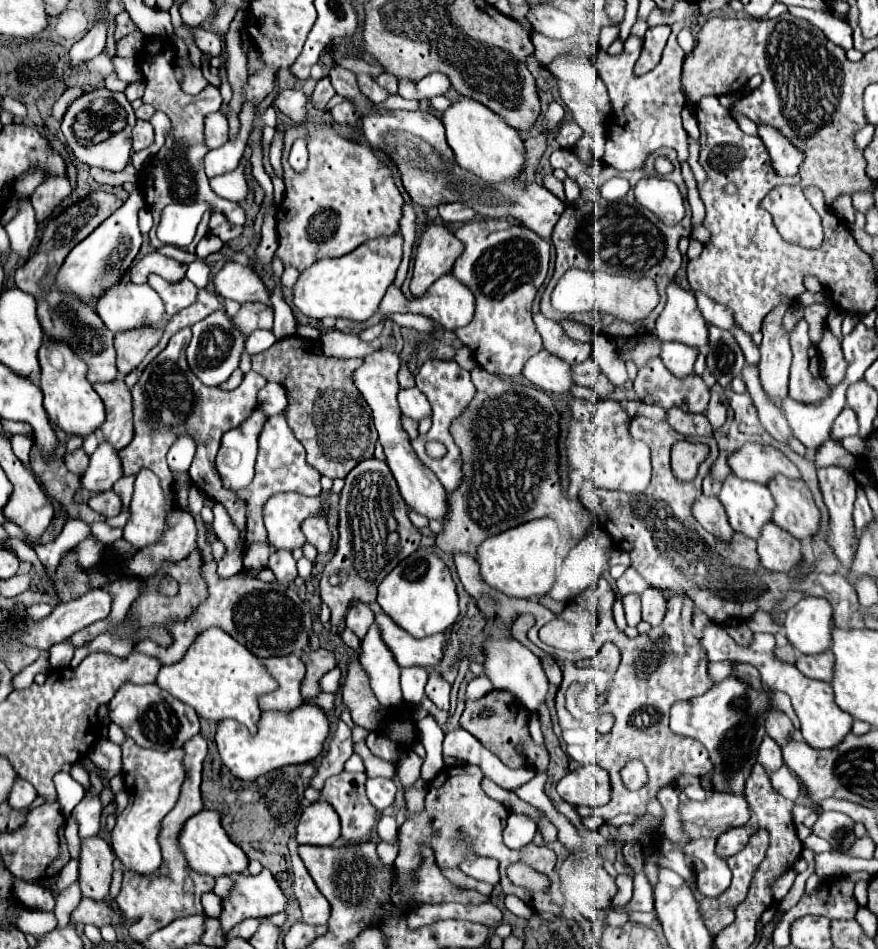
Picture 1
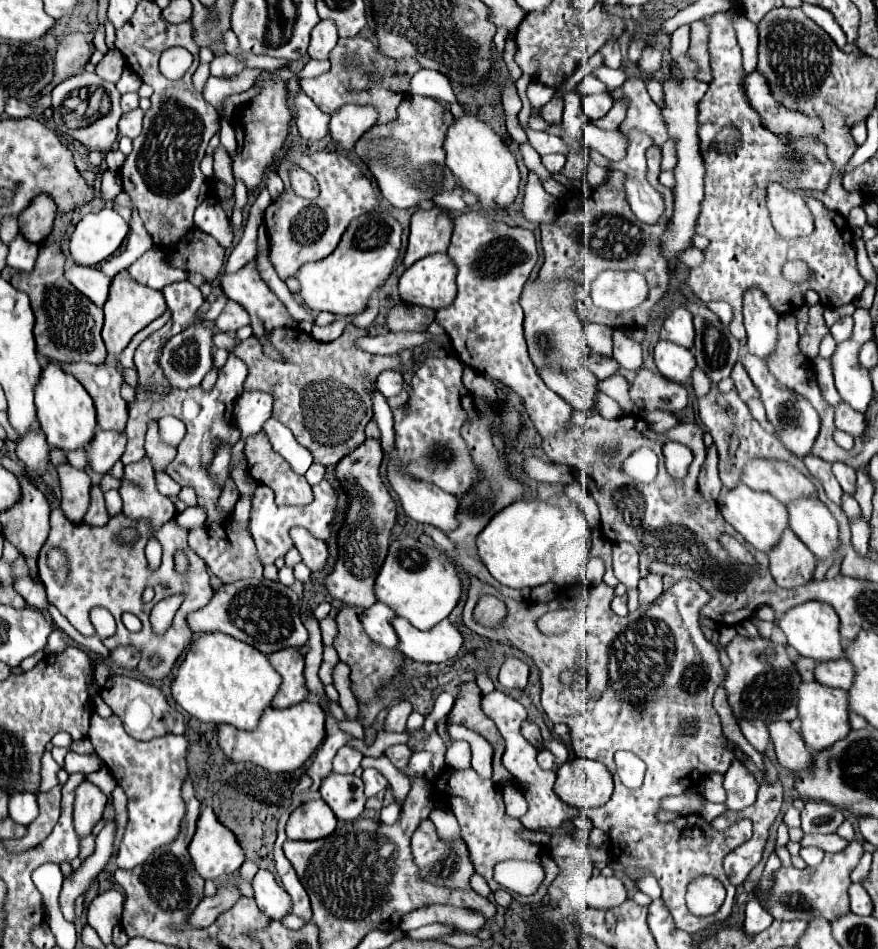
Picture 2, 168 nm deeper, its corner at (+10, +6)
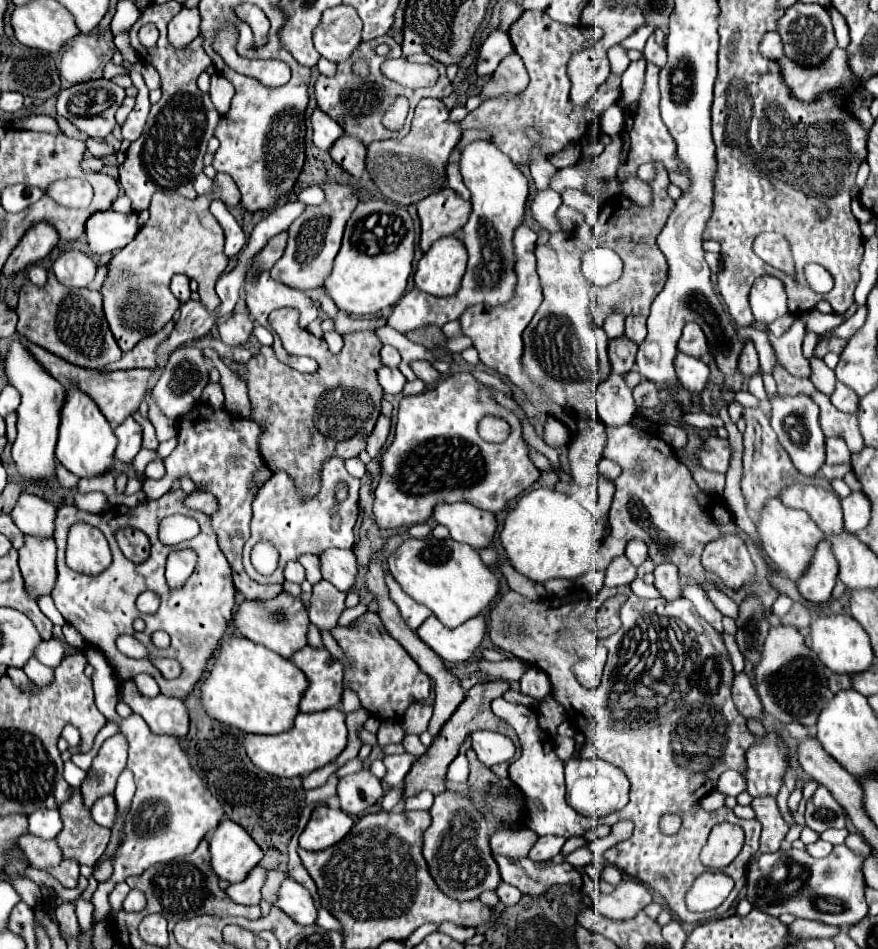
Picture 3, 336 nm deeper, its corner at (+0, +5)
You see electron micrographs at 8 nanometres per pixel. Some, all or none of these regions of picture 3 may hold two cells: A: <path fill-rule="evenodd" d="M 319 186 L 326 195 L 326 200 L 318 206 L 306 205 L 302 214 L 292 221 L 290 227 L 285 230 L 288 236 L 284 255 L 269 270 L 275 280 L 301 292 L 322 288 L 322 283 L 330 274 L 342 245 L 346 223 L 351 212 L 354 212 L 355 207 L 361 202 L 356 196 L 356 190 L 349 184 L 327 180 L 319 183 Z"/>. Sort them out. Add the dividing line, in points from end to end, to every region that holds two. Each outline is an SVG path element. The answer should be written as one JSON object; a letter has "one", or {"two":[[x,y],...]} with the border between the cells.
{"A":"one"}

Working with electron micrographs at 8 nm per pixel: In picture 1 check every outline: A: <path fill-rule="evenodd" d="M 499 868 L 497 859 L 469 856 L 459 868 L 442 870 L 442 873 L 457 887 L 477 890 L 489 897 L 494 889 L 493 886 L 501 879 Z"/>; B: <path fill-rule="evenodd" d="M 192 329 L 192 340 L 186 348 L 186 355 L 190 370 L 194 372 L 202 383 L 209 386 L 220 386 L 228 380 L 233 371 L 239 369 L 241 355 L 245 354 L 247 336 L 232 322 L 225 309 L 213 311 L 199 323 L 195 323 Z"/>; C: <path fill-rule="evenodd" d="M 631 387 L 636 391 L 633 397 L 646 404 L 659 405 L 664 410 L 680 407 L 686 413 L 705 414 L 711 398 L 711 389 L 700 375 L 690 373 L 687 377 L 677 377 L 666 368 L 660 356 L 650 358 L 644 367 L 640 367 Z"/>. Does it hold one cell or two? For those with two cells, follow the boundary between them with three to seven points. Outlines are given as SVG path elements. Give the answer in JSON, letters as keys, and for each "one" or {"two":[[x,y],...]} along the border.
{"A":{"two":[[458,868],[474,878],[493,885]]},"B":"one","C":"one"}

